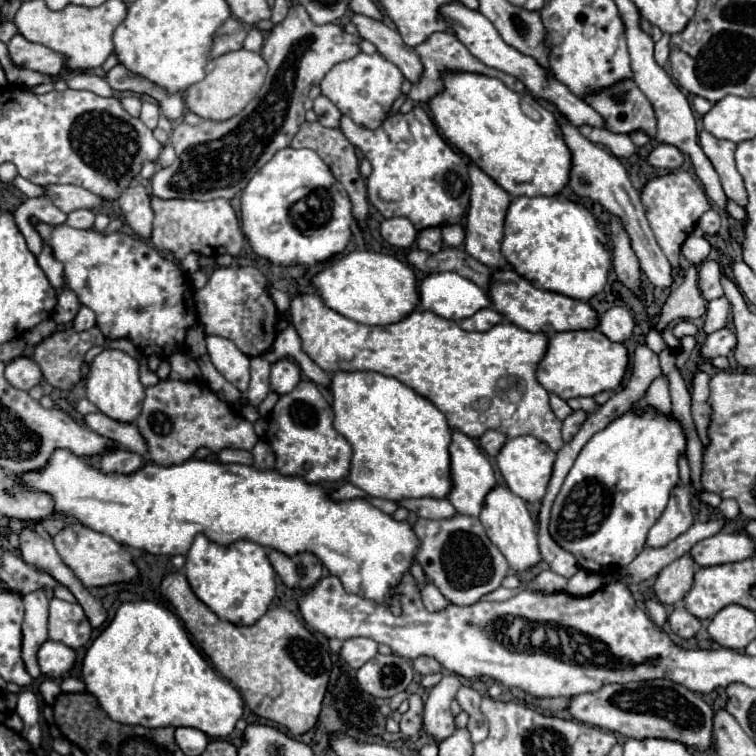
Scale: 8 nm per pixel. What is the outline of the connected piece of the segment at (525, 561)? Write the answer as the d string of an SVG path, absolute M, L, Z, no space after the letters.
M506 485L492 487L484 497L478 519L484 525L490 541L506 555L506 559L514 571L526 571L540 561L536 523L532 521L528 509L526 509L526 503L518 495L514 495L510 491L510 487L506 487Z

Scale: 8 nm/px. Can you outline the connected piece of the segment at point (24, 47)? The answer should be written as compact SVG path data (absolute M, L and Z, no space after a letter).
M16 33L12 37L12 41L8 43L8 51L12 61L18 67L26 67L38 73L50 73L56 75L66 67L66 57L40 45L40 43L32 43L26 37L22 37L20 33Z

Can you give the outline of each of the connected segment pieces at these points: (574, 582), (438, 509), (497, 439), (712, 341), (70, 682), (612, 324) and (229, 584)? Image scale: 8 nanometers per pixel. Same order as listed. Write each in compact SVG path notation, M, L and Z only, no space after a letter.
M580 569L576 575L572 575L572 577L568 579L566 593L576 595L576 597L584 597L584 595L590 595L590 593L598 591L600 587L602 587L602 577L600 577L598 573Z
M404 499L400 505L426 519L448 519L458 513L448 499Z
M486 431L486 435L480 437L480 447L492 457L500 453L504 443L506 443L506 435L502 435L500 431Z
M724 327L724 329L718 329L708 335L706 343L700 349L700 355L702 355L702 359L714 359L716 355L728 355L736 347L736 343L738 343L736 333L728 327Z
M64 677L60 683L60 689L66 693L82 693L84 691L84 683L76 677Z
M612 307L598 317L598 331L610 341L626 341L632 337L634 319L626 307Z
M198 535L186 555L184 569L196 597L220 619L234 625L254 625L268 611L276 595L276 573L264 547L252 541L236 541L230 547L220 547Z

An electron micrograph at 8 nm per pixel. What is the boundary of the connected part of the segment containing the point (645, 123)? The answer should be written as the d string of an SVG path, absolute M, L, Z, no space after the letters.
M622 79L618 83L614 83L612 87L604 87L596 93L588 93L584 97L584 101L602 115L604 119L604 127L612 133L632 133L632 131L644 131L648 137L656 135L656 117L654 117L654 109L650 105L650 101L646 99L646 95L638 89L638 85L634 83L634 79Z

